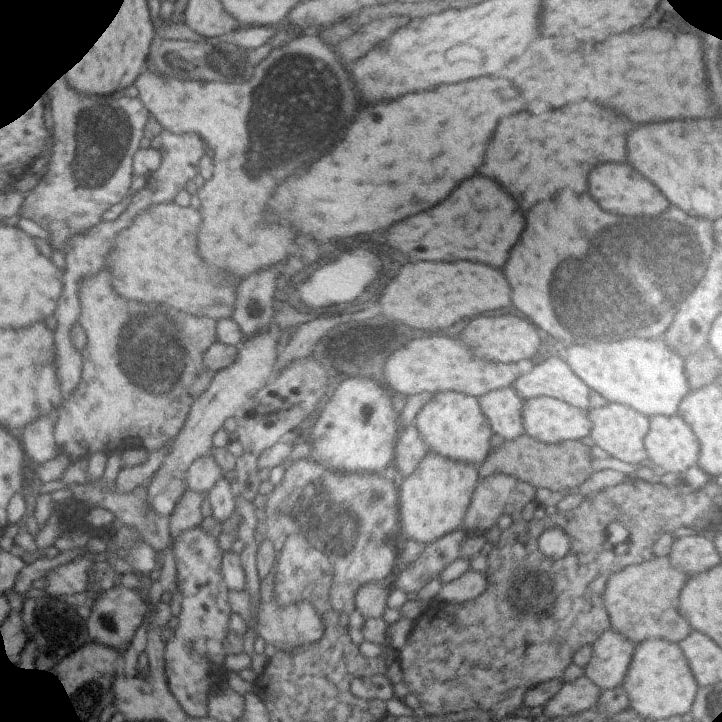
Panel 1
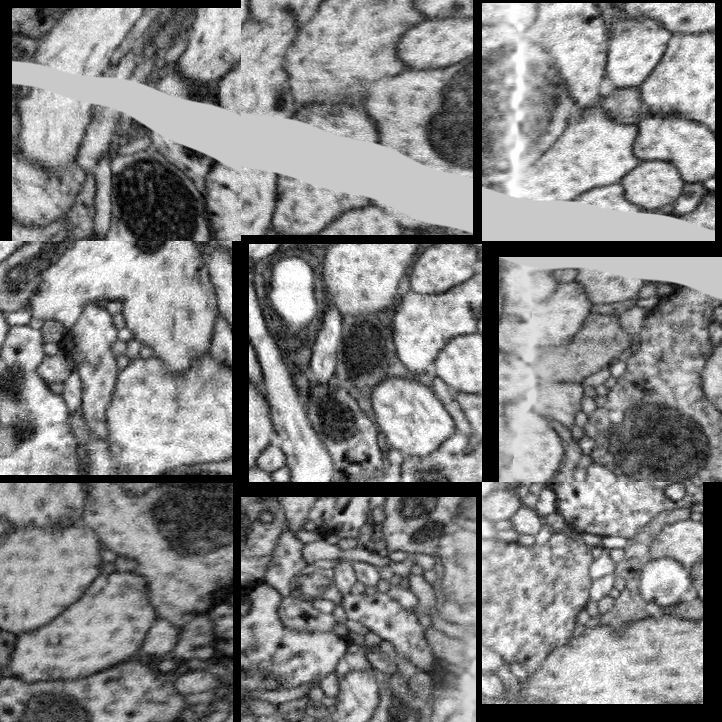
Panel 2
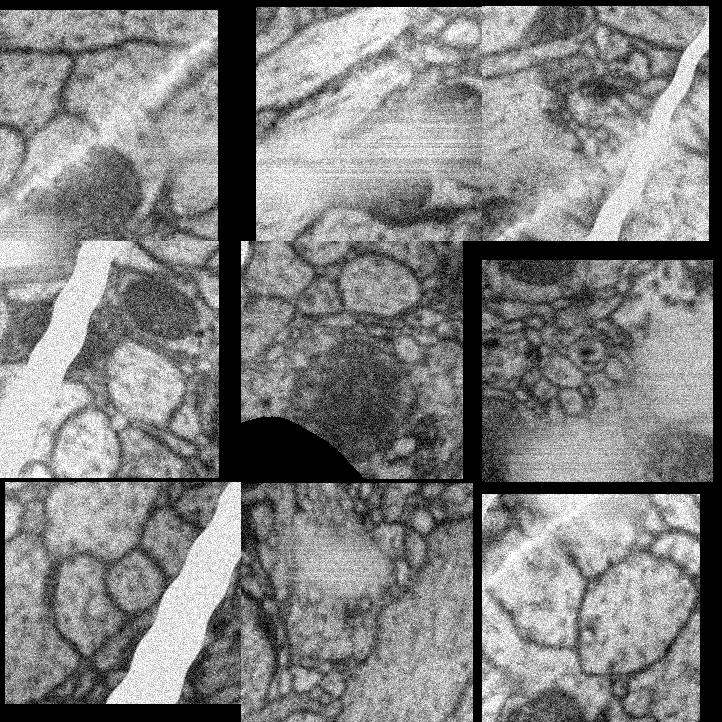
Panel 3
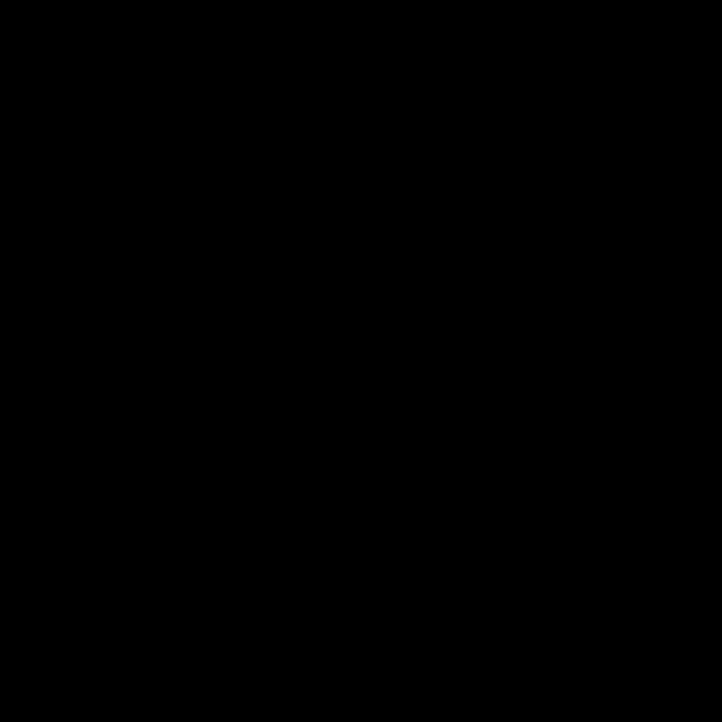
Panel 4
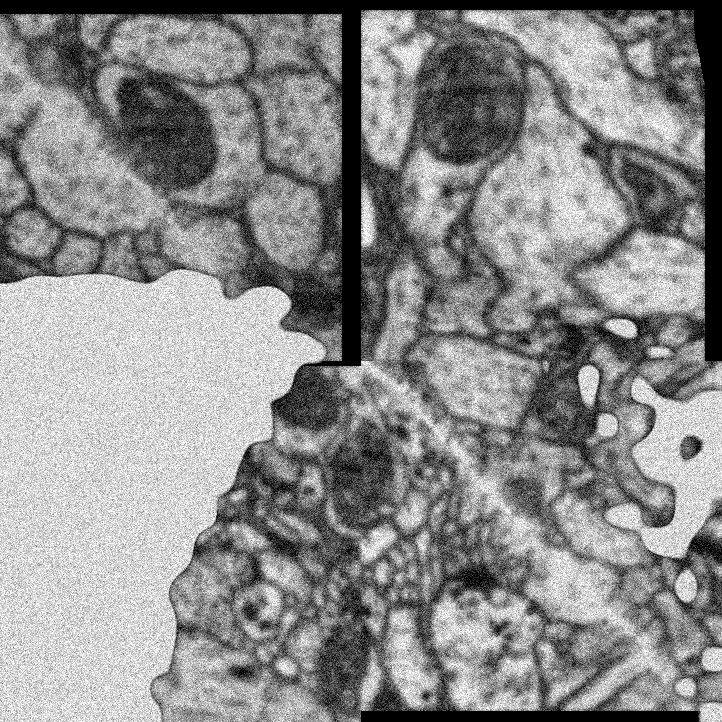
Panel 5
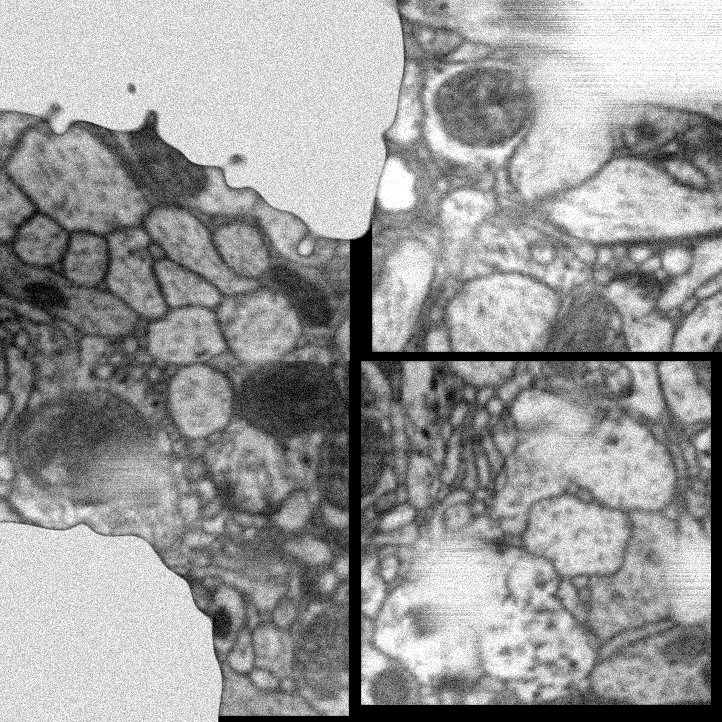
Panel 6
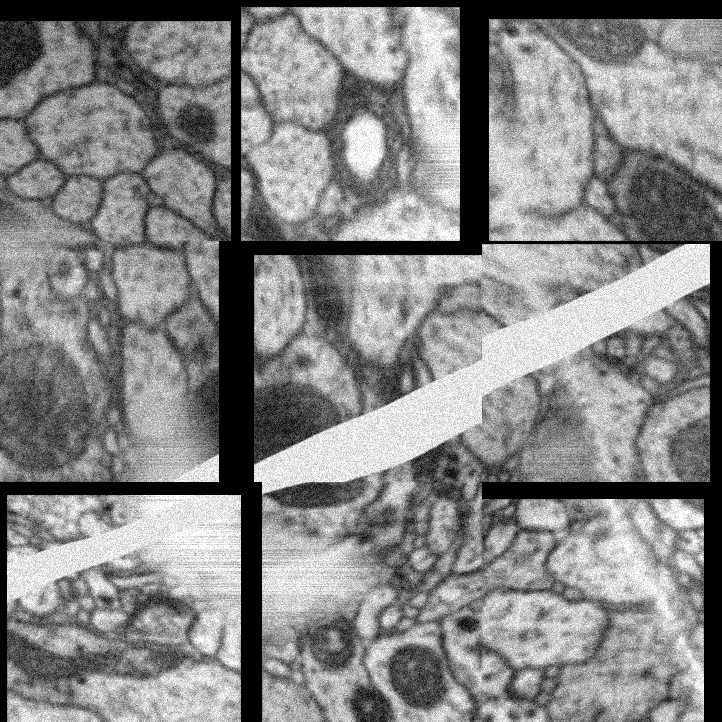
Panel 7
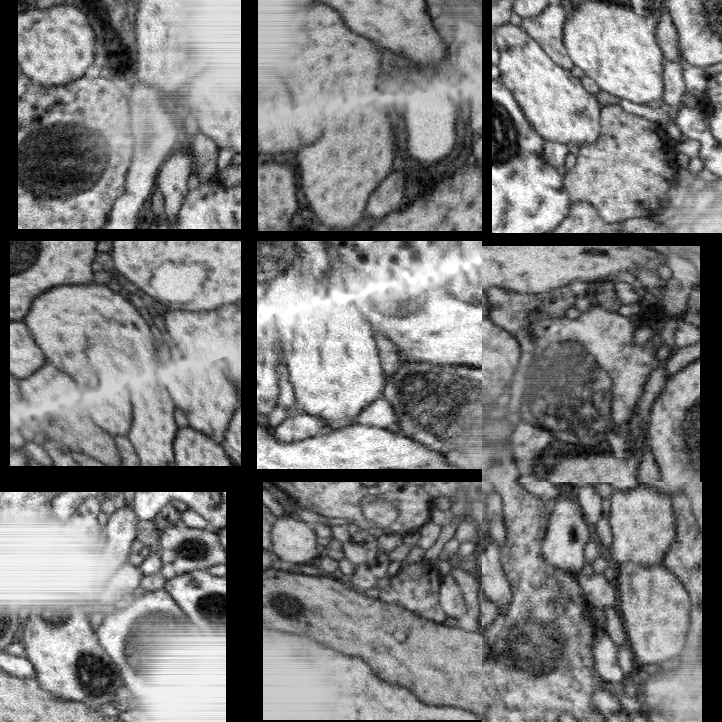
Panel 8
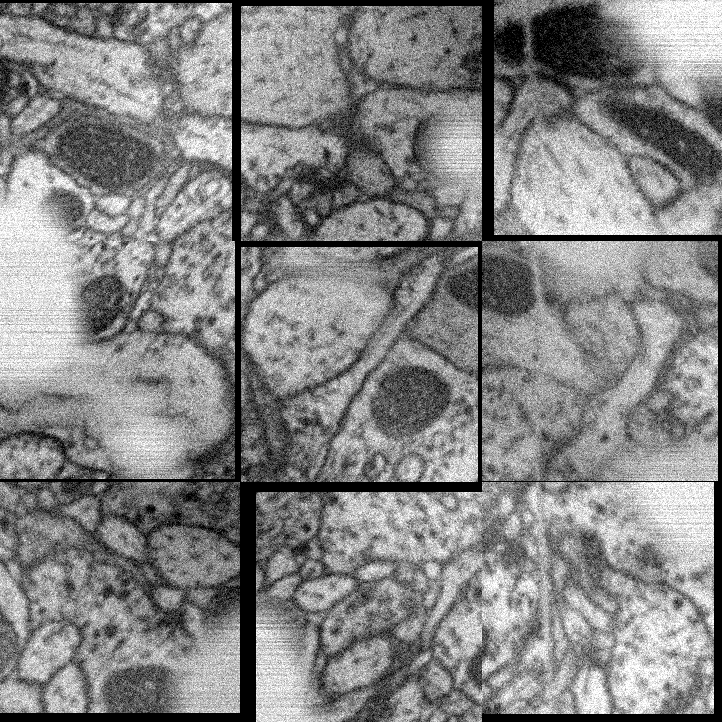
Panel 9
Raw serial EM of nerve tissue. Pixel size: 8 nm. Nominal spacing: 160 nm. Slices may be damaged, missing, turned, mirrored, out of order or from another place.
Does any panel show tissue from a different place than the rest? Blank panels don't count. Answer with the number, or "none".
9

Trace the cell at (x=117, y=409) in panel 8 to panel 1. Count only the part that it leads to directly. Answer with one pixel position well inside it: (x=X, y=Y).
(x=618, y=429)

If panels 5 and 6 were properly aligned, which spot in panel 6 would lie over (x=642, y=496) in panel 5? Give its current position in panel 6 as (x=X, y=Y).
(x=667, y=430)

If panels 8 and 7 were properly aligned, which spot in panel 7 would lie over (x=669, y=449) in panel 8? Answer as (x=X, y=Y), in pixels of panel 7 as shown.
(x=653, y=475)

